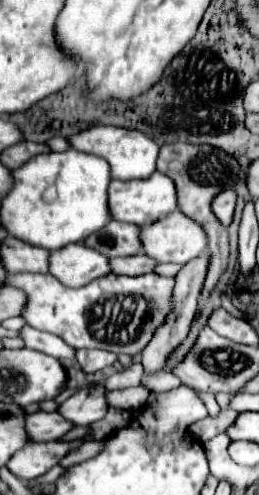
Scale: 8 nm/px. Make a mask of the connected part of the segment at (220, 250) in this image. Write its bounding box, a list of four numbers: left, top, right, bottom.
[158,143,240,315]

